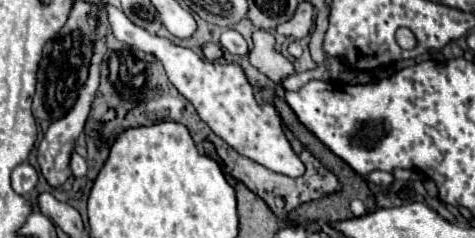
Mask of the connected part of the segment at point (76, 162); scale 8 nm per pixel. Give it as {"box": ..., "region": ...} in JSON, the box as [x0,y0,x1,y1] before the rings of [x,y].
{"box":[71,152,87,178],"region":[[[77,152],[71,154],[71,170],[73,170],[73,176],[75,178],[85,176],[85,172],[87,172],[87,162]]]}

